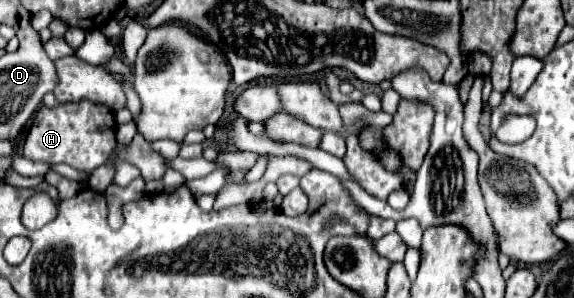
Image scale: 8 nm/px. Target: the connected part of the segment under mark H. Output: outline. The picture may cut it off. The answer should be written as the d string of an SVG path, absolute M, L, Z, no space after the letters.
M81 100L81 104L57 104L53 108L41 106L27 134L23 156L33 162L49 162L49 164L63 162L77 170L93 172L97 166L105 164L107 156L113 152L117 144L113 120L115 116L113 112L109 112L109 108L93 104L91 100Z

